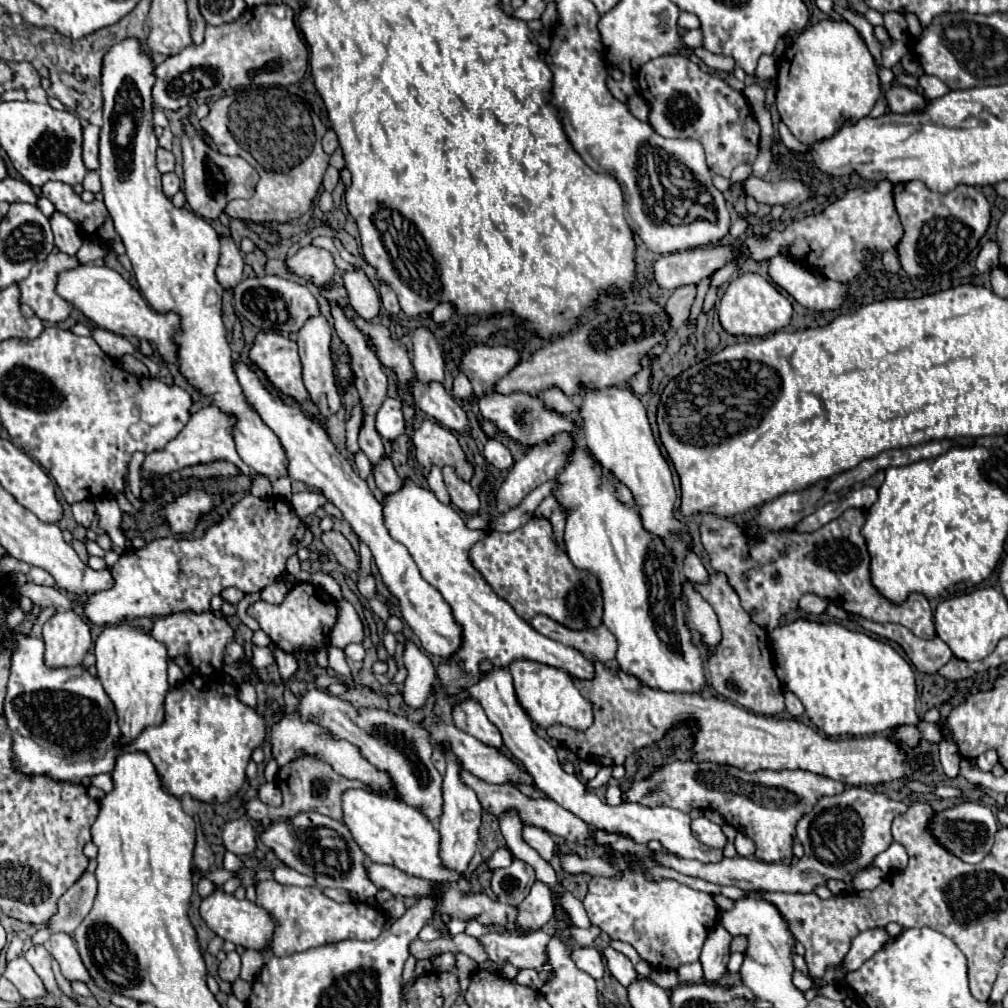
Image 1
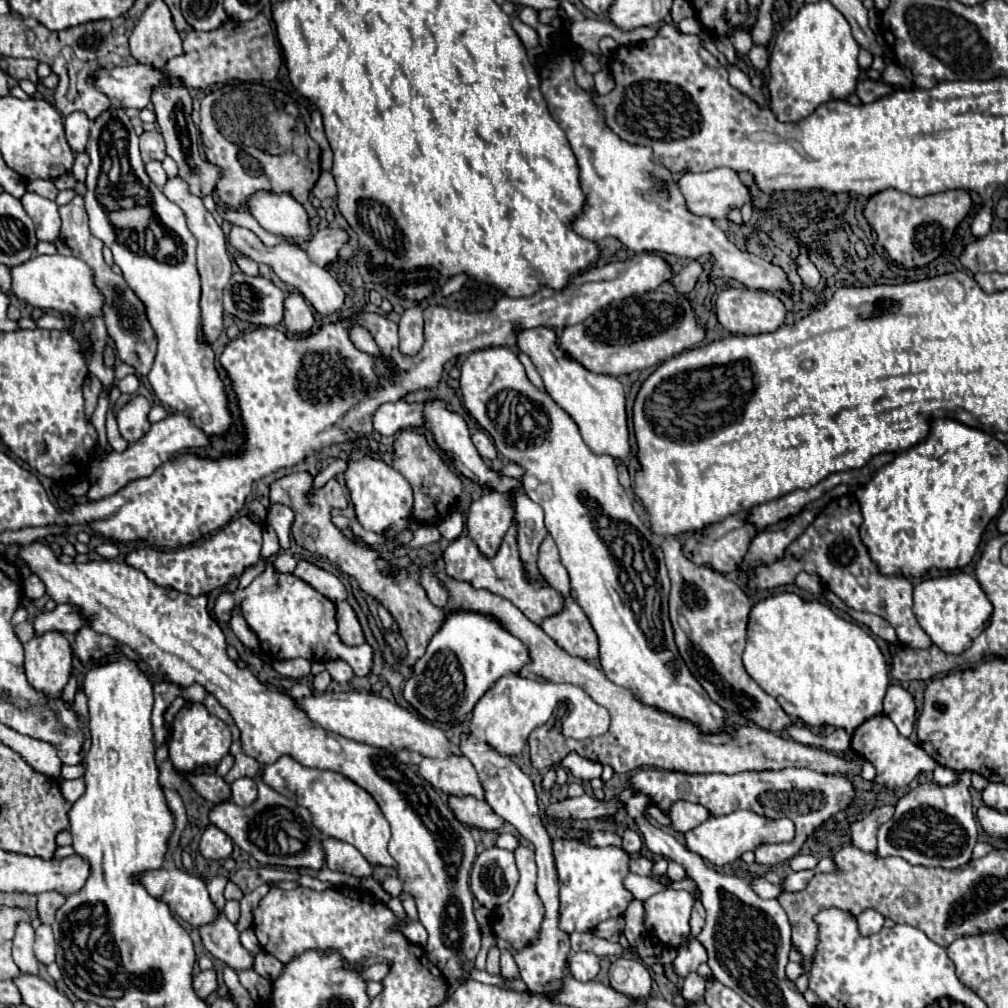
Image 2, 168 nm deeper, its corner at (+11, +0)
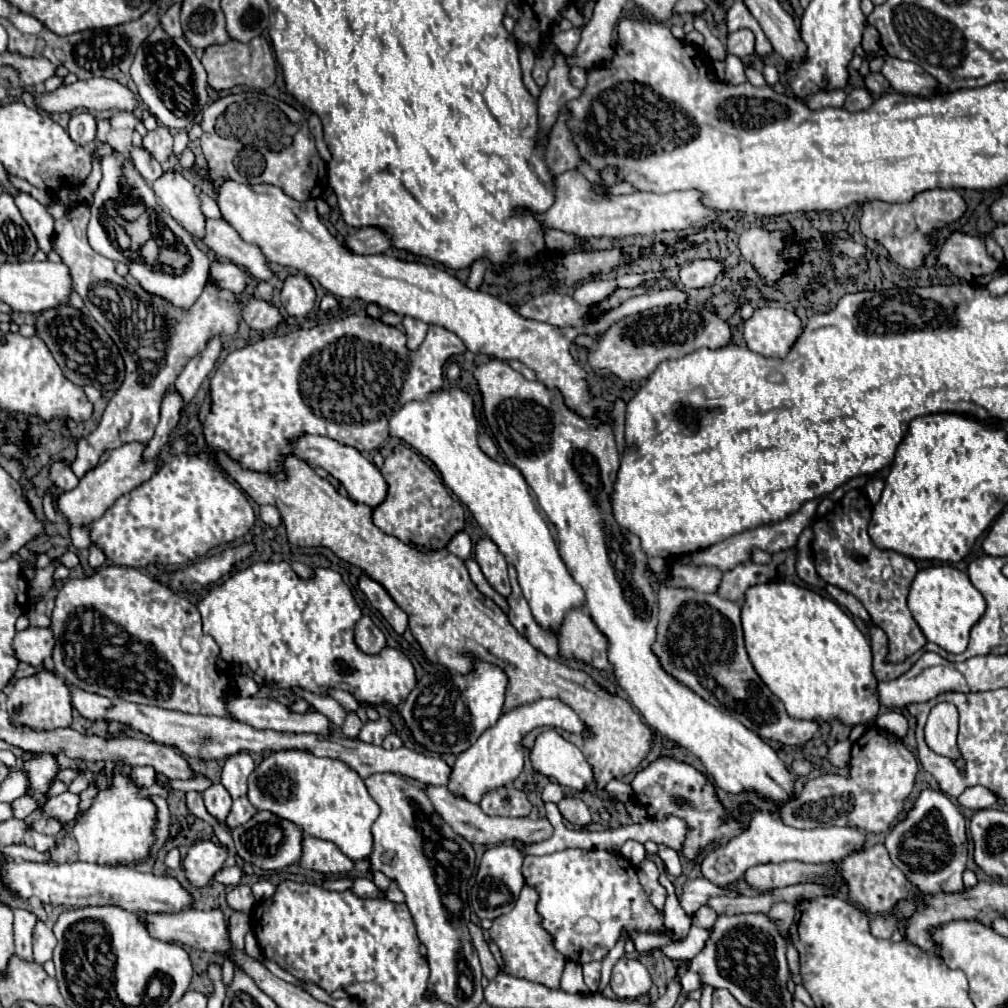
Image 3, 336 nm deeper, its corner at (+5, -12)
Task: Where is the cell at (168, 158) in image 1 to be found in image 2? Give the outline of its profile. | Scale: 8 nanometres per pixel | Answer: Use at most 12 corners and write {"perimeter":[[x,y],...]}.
{"perimeter":[[157,130],[139,136],[143,162],[163,160],[165,140]]}

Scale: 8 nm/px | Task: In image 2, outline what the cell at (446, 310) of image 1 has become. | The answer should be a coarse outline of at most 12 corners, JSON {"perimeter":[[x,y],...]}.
{"perimeter":[[451,276],[441,288],[443,296],[461,290],[467,276]]}

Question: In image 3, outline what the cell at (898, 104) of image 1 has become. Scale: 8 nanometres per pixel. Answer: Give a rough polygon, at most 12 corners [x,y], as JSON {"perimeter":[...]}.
{"perimeter":[[851,90],[845,110],[859,112],[873,104],[869,90]]}

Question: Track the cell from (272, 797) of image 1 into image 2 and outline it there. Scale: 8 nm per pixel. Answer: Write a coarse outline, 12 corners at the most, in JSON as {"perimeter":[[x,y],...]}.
{"perimeter":[[253,778],[231,784],[231,800],[245,808],[257,798]]}

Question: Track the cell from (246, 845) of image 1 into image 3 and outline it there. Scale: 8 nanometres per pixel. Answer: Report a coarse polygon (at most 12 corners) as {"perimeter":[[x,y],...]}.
{"perimeter":[[211,840],[193,844],[183,860],[187,878],[205,886],[229,850]]}

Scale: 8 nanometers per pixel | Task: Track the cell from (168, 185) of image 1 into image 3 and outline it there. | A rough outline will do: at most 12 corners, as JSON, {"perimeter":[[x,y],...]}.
{"perimeter":[[131,148],[135,168],[149,184],[163,176],[159,164],[143,148]]}

